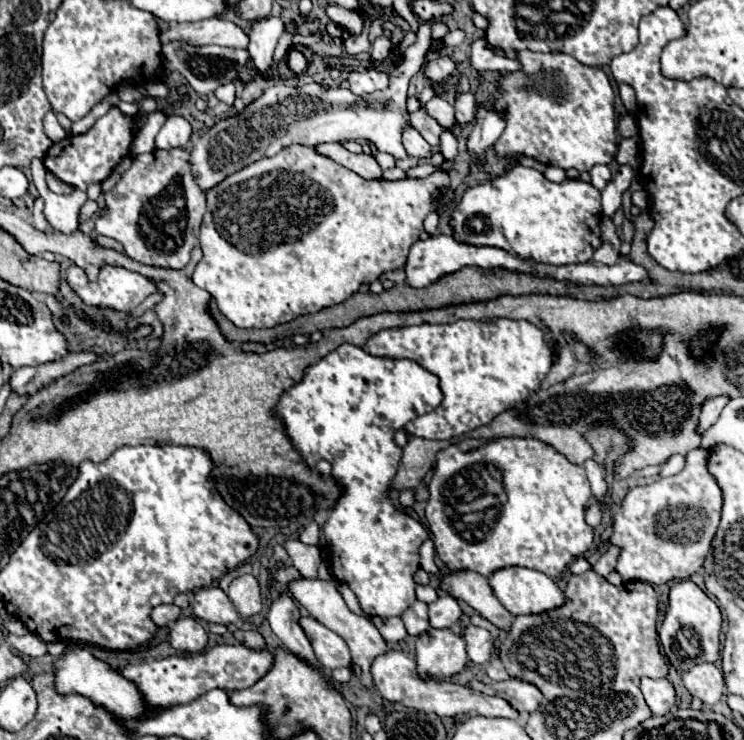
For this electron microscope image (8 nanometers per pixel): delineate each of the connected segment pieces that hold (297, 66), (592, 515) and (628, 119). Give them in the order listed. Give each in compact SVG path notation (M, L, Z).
M289 51L289 57L287 57L287 65L291 71L295 73L301 73L307 69L307 59L299 53L299 51Z
M595 503L595 505L589 507L589 511L587 511L587 515L585 515L585 521L587 521L593 529L599 527L599 523L601 523L601 505L599 505L599 503Z
M625 115L621 121L619 121L619 133L621 137L631 137L631 135L637 135L637 123L635 123L635 117L633 115Z

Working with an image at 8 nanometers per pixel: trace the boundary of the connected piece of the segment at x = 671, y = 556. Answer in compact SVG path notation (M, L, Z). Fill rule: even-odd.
M699 447L685 455L685 467L677 475L661 477L649 485L633 487L621 501L613 519L611 543L621 549L617 573L623 581L647 581L661 585L689 579L701 571L711 539L719 527L723 493L707 469L709 451Z

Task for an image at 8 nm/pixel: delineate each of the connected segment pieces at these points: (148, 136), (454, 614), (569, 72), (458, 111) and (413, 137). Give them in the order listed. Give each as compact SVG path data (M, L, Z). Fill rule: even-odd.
M153 111L145 123L145 127L141 131L135 133L133 143L131 143L131 153L139 155L139 153L147 153L155 149L155 135L159 131L159 127L165 123L165 115L161 111Z
M443 595L437 601L429 603L429 621L431 627L451 627L461 619L463 611L455 597Z
M517 51L517 61L521 63L521 69L519 71L513 71L513 73L507 73L507 75L501 75L499 77L499 97L493 105L495 111L499 111L505 119L505 131L501 133L501 137L495 141L493 149L495 149L495 155L497 157L517 157L517 155L525 155L525 157L533 157L545 165L555 165L555 167L561 167L561 169L571 169L575 167L577 171L589 171L593 165L609 165L613 159L615 159L615 153L617 153L617 123L615 123L615 93L611 89L611 83L609 83L609 77L599 69L599 67L587 67L587 65L581 65L575 57L571 55L565 55L565 53L533 53L533 51Z
M457 93L453 107L455 107L455 119L457 119L459 127L463 129L474 117L475 101L473 101L473 95L471 93Z
M407 127L407 131L403 131L403 145L405 145L407 153L415 159L427 159L433 155L431 145L411 127Z

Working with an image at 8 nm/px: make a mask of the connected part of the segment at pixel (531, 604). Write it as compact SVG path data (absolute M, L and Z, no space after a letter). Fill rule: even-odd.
M505 567L505 569L497 569L491 577L489 577L489 585L495 593L495 597L503 603L503 607L511 613L511 615L529 615L529 613L543 613L549 609L555 609L559 605L565 603L565 595L563 591L541 571L533 571L533 569L525 569L525 567Z

